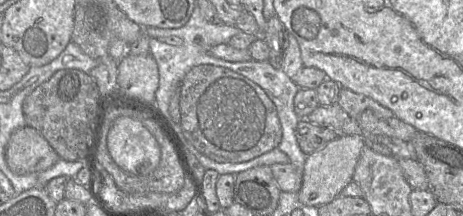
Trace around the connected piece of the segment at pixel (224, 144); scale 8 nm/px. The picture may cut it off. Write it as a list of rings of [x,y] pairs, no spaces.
[[[202,64],[191,68],[180,85],[180,128],[199,153],[217,163],[241,163],[278,147],[282,128],[274,103],[253,81],[228,68]]]

